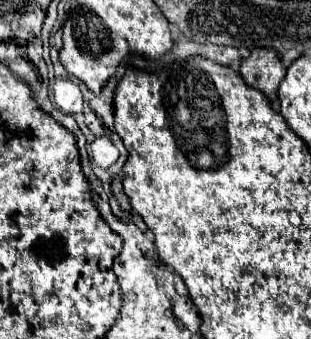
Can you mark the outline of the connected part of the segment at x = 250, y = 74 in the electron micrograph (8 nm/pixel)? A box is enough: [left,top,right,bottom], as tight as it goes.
[239,48,287,100]

